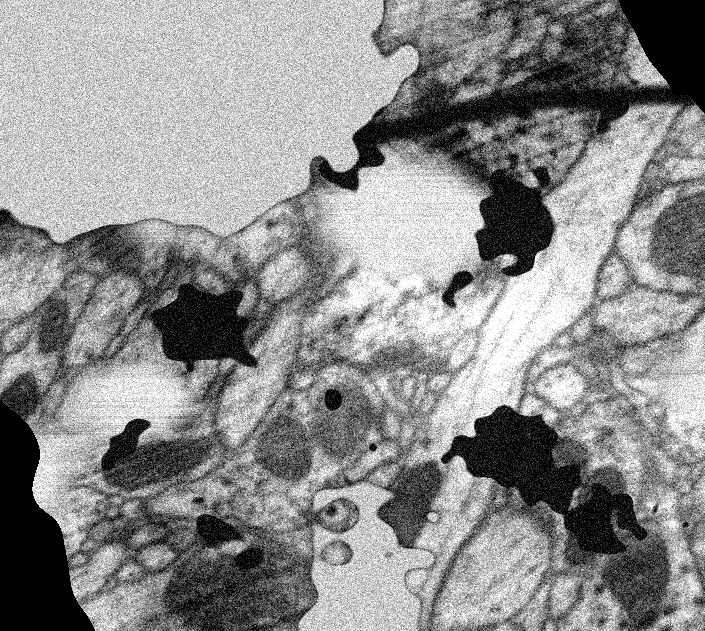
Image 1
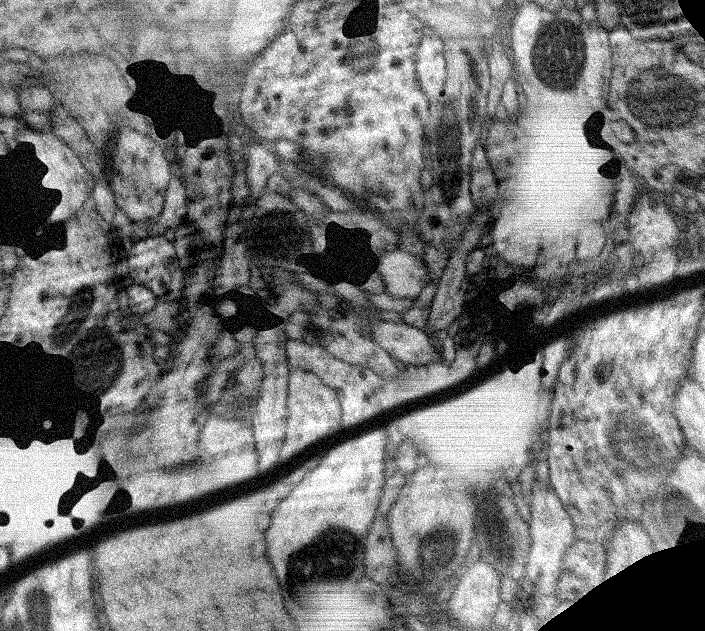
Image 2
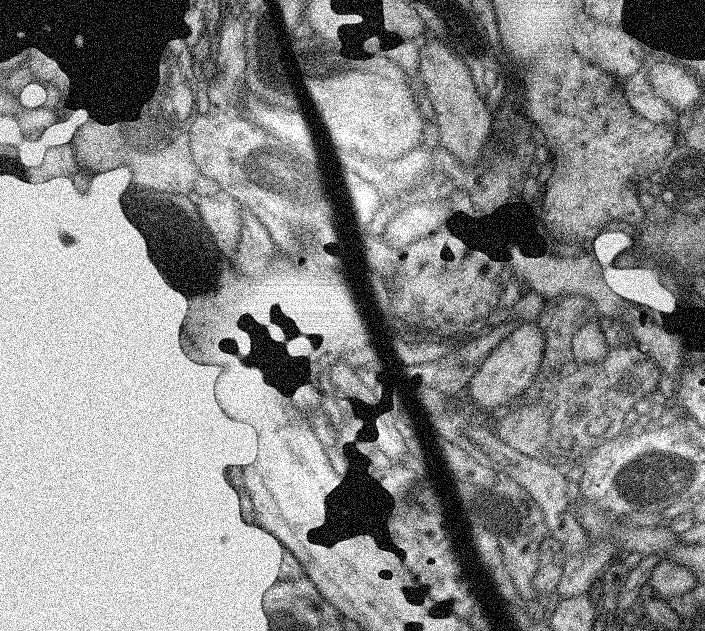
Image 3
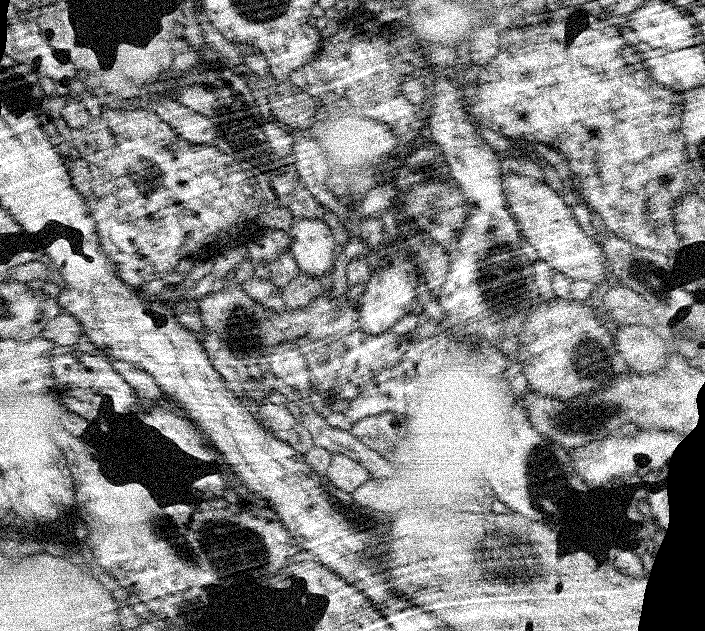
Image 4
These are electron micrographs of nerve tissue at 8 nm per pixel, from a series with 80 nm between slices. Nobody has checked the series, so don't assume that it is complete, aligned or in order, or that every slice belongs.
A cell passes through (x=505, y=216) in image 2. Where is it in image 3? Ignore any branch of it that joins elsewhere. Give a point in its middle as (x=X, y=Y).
(x=505, y=375)

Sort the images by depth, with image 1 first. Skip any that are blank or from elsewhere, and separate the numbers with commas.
1, 3, 4, 2

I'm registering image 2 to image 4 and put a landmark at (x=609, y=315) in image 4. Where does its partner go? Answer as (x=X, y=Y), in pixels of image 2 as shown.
(x=491, y=526)

